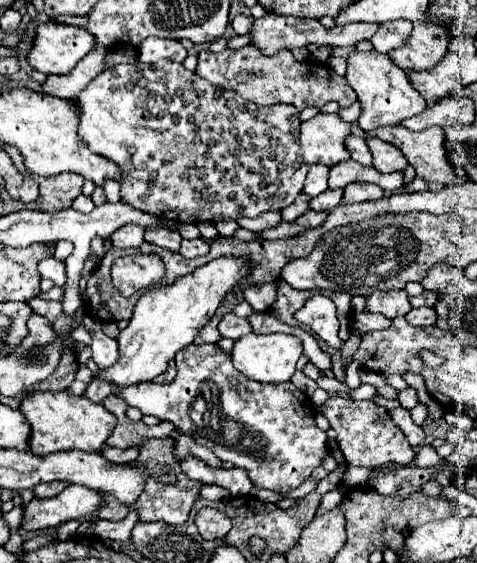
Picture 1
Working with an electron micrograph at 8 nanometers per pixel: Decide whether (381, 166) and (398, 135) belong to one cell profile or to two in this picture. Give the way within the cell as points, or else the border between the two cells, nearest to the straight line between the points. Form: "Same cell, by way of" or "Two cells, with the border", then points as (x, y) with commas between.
Two cells, with the border (366, 139), (379, 138), (384, 140), (384, 142), (393, 144), (402, 151), (402, 154), (404, 154), (409, 163)

